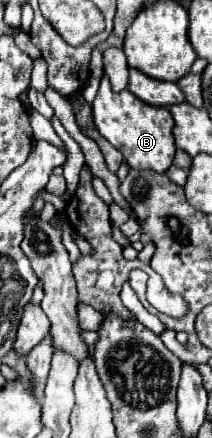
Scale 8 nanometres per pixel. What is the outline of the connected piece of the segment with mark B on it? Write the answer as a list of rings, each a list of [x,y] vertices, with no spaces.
[[[108,75],[102,77],[100,89],[92,103],[92,115],[98,133],[108,139],[126,159],[132,169],[152,169],[156,173],[164,173],[174,159],[174,119],[166,107],[146,105],[138,97],[134,97],[128,89],[116,93],[110,89]]]

